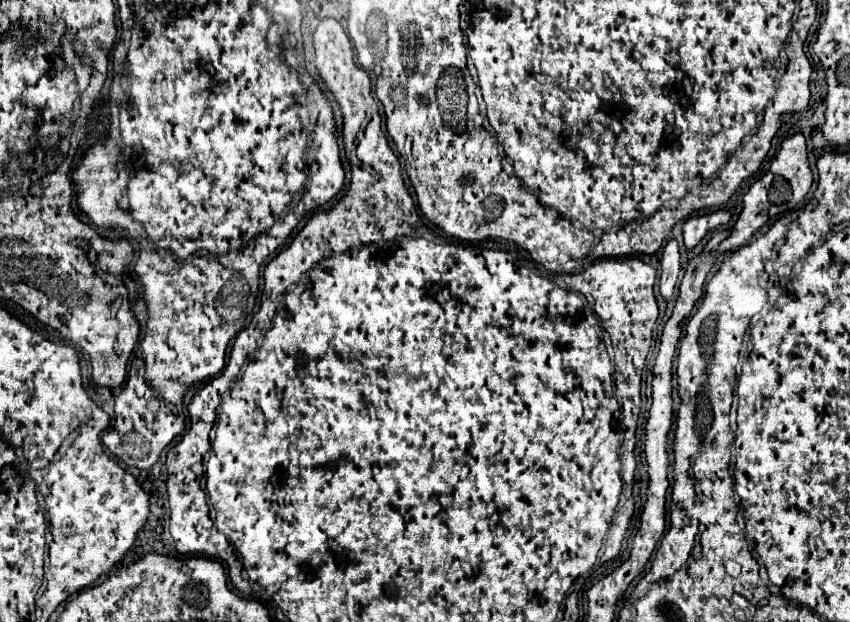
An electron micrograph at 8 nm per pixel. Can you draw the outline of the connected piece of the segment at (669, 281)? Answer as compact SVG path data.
M669 240L667 246L663 248L663 258L661 258L661 278L659 278L659 292L665 300L673 296L677 276L679 276L679 242Z

